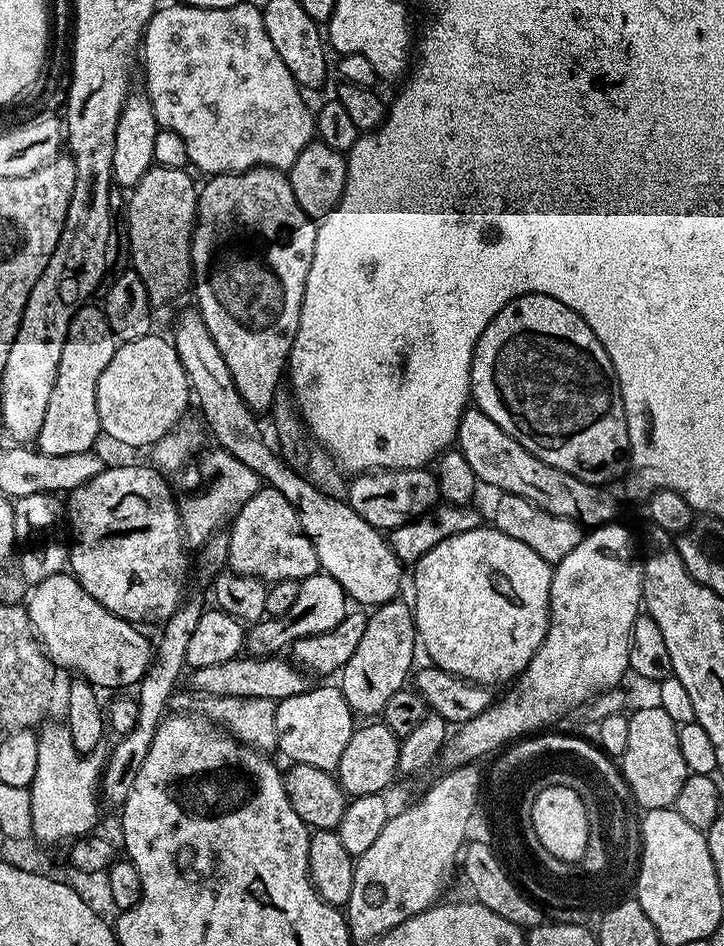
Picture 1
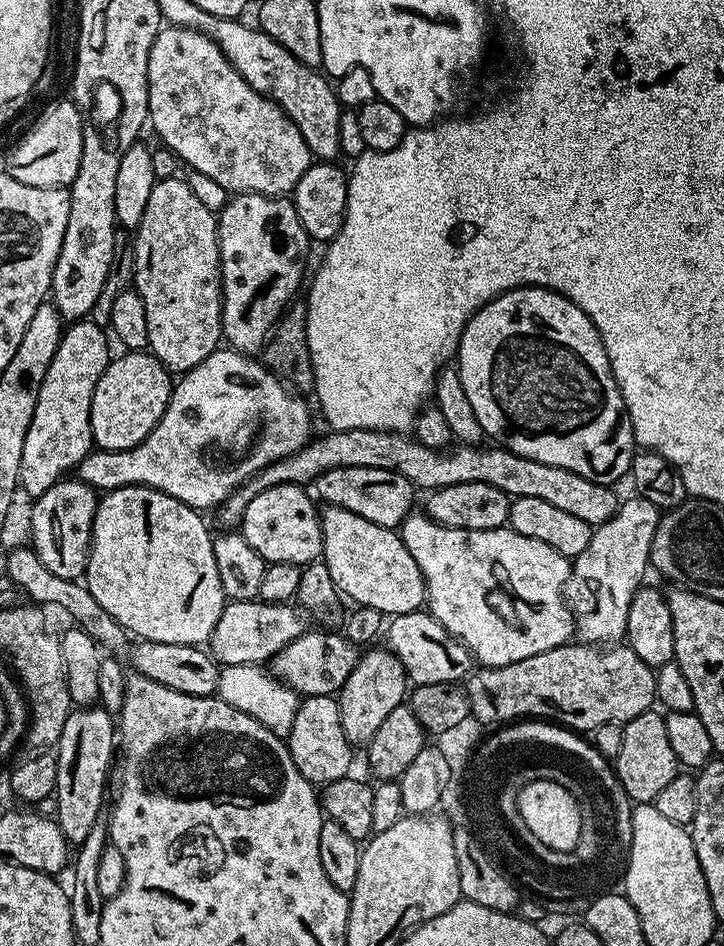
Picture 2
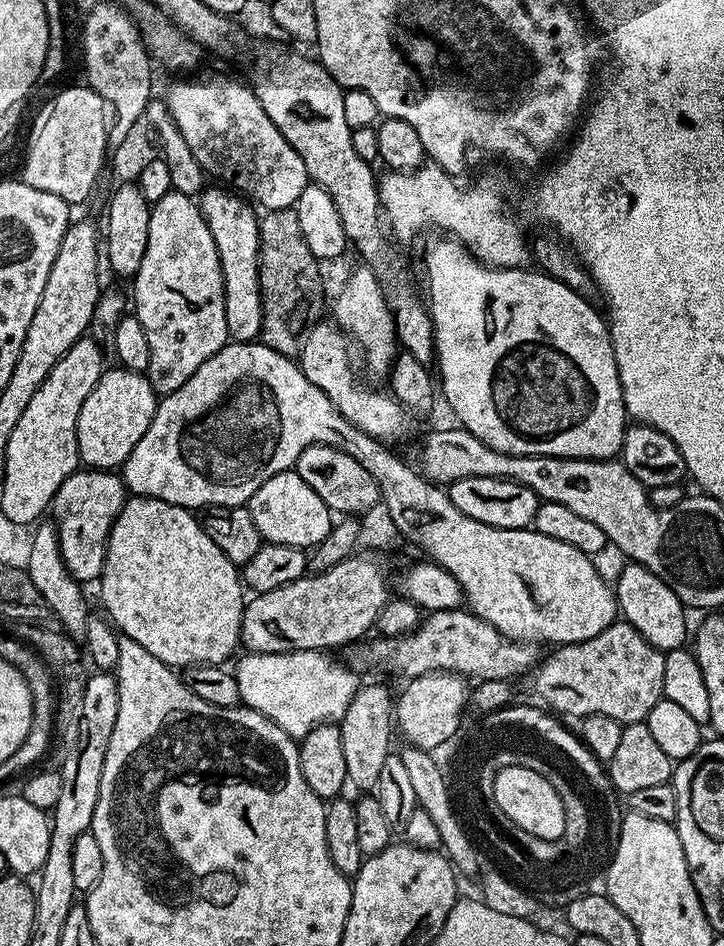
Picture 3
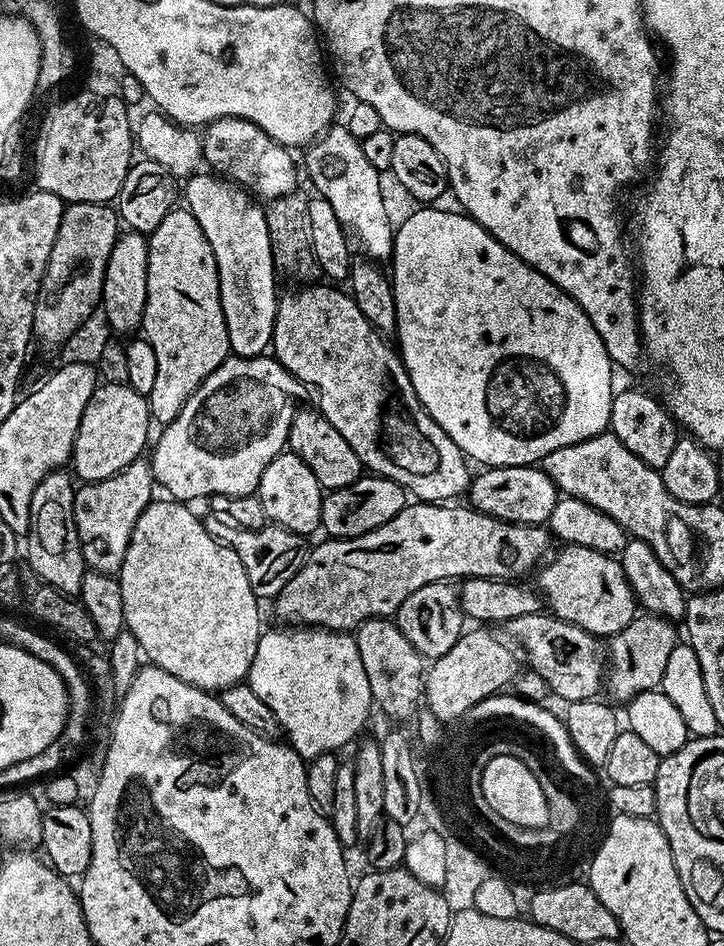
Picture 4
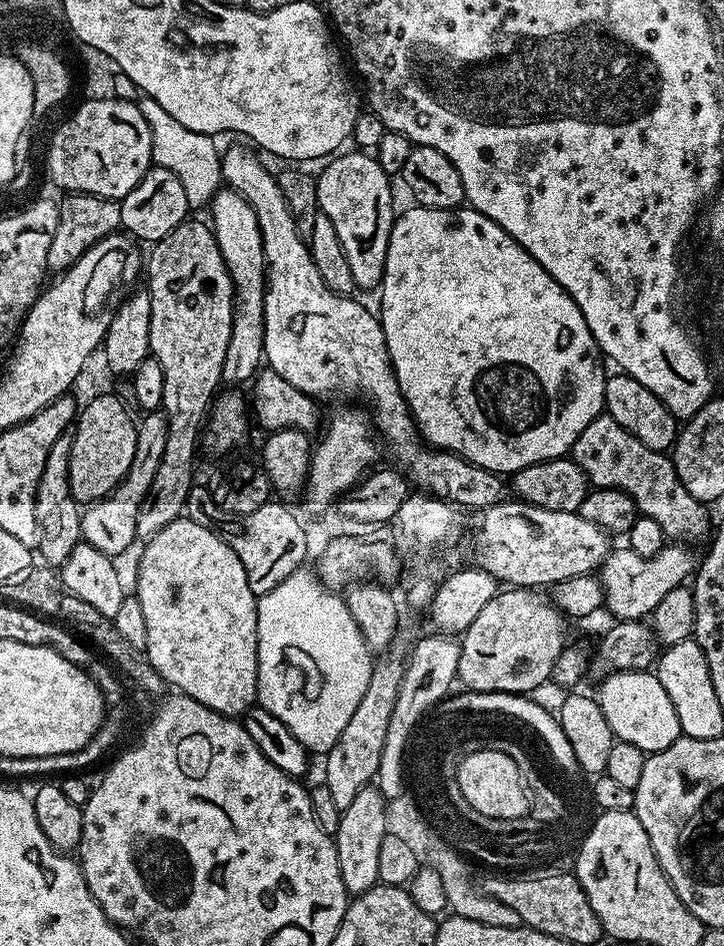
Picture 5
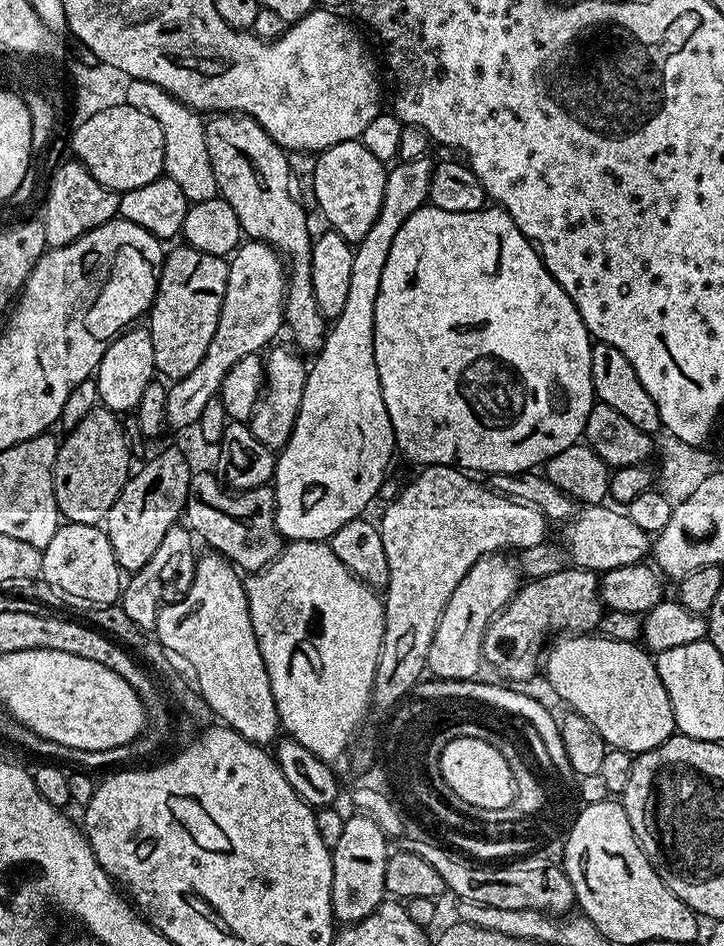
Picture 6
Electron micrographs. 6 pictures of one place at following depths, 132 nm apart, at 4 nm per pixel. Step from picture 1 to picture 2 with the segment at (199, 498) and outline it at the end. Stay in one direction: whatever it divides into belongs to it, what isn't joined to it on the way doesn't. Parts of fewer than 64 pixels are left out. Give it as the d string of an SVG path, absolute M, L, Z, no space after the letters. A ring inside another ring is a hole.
M328 430L325 431L325 433L325 436L320 437L318 440L316 440L316 438L309 439L308 443L301 446L294 454L290 454L281 460L275 460L273 464L266 466L261 470L261 472L255 472L247 484L243 484L241 488L236 489L235 492L231 492L231 494L228 495L228 497L226 497L226 499L223 500L215 509L214 515L216 515L217 522L221 524L219 527L224 530L239 529L240 523L244 521L244 511L246 510L246 506L250 506L250 502L258 494L262 494L262 490L270 490L270 486L278 486L279 484L299 484L301 486L308 486L311 485L317 477L329 472L330 470L334 470L335 468L377 468L378 470L390 470L391 472L402 474L402 478L406 478L417 489L425 488L425 490L441 488L442 486L454 486L458 482L486 482L486 486L498 486L498 490L502 490L510 498L515 498L518 496L521 496L522 498L543 498L544 501L550 502L554 506L559 506L561 510L567 510L570 514L574 514L578 518L582 518L582 522L586 522L587 524L591 524L593 526L605 524L609 518L615 516L618 507L618 496L615 496L615 494L612 493L613 489L609 487L609 485L599 484L598 482L590 482L590 478L582 478L582 474L574 474L570 470L562 470L558 466L546 466L546 462L534 462L530 458L519 456L518 454L514 454L513 452L508 451L508 449L499 446L488 446L492 448L484 448L485 446L477 446L474 444L460 444L459 446L449 446L443 450L437 450L422 446L411 435L401 434L399 432L379 432L378 430L342 430L341 432L338 432L335 430Z

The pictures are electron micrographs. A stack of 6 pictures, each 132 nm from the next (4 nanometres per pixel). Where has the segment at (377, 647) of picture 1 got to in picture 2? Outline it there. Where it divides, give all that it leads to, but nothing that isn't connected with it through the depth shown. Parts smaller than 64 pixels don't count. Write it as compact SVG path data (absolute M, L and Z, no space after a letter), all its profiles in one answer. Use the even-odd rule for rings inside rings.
M369 647L361 655L350 678L346 678L338 693L342 730L346 730L346 738L353 746L367 745L374 738L374 734L378 734L378 726L382 726L382 722L390 718L391 712L399 704L405 703L410 692L410 681L402 662L398 662L396 655L388 651L387 647L376 647Z

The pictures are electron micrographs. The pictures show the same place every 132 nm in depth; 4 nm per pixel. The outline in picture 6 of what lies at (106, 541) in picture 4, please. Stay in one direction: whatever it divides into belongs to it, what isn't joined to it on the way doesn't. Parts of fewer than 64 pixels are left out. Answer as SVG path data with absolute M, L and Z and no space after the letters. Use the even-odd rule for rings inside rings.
M245 239L228 260L226 294L218 318L218 330L206 346L206 354L190 374L169 383L166 394L165 425L188 428L199 425L202 410L211 400L217 399L222 382L230 370L246 354L257 354L267 349L284 324L284 294L286 291L286 264L280 253L263 240Z

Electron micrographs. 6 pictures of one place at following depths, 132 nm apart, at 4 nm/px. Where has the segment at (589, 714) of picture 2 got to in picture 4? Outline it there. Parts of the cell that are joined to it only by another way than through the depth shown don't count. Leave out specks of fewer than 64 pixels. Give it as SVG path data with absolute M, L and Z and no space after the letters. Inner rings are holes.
M638 614L626 627L618 630L607 641L606 652L610 657L610 671L606 676L607 691L612 691L613 701L627 702L643 692L659 689L666 662L678 642L677 625L661 616Z

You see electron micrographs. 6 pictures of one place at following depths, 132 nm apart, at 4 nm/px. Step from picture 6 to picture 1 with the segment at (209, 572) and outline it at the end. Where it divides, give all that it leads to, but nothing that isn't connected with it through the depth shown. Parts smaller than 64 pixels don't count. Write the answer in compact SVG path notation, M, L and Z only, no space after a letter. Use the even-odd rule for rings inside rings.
M144 464L105 467L98 478L90 478L90 482L67 493L66 524L72 527L68 564L71 574L86 593L96 598L106 610L141 625L159 625L170 619L185 599L184 583L188 576L190 580L190 552L184 542L177 497L172 497L164 481L167 479L155 468Z

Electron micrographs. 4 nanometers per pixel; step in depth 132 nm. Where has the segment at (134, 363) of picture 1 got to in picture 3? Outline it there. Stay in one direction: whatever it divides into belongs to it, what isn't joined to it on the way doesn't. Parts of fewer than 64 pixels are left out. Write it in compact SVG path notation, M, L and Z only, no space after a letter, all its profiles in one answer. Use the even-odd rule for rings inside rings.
M109 367L98 378L94 390L90 390L86 402L82 402L82 410L78 410L78 450L80 459L92 470L116 470L123 465L124 459L142 442L142 434L150 430L150 422L156 413L158 394L152 389L147 375L143 372L131 372L128 368Z

